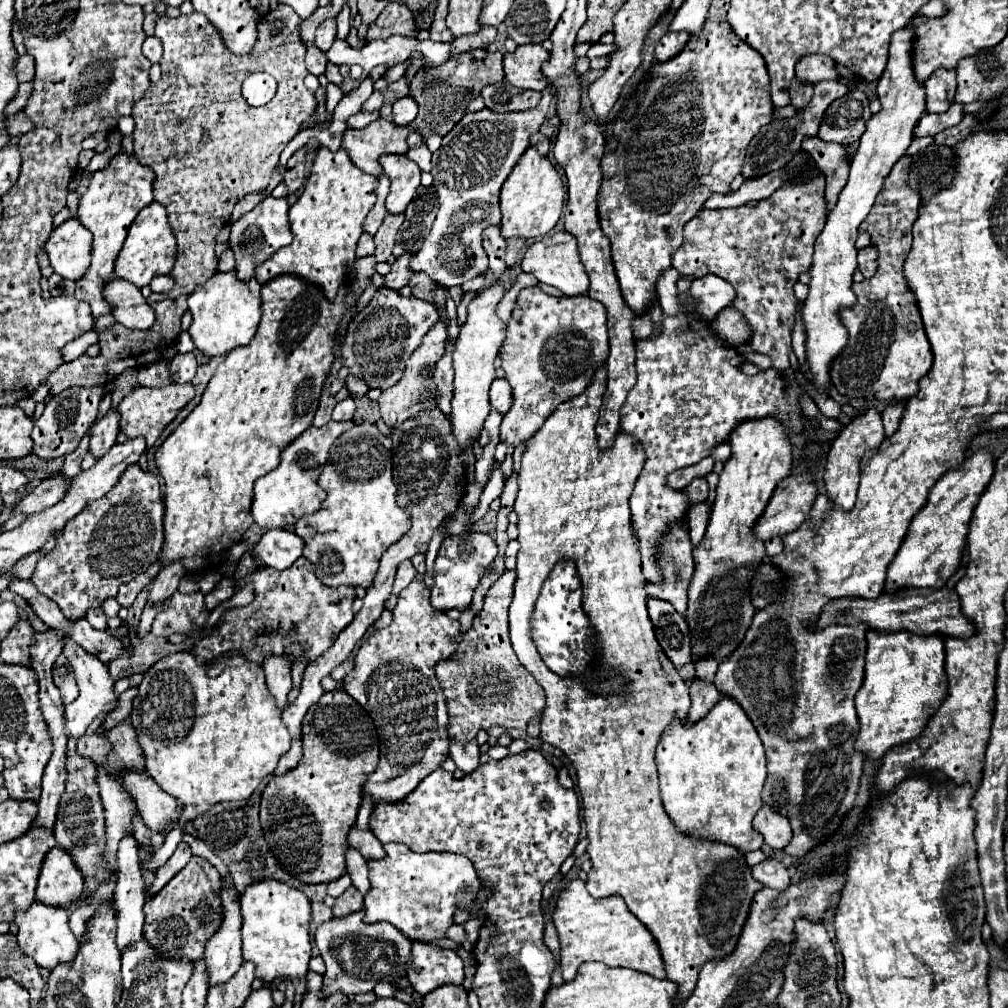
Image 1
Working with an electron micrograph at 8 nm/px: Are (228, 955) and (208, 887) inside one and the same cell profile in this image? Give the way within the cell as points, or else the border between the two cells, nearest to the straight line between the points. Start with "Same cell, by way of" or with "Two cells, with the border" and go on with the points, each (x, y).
Two cells, with the border (204, 956), (206, 943), (219, 930), (223, 919), (223, 905), (220, 899), (222, 880)

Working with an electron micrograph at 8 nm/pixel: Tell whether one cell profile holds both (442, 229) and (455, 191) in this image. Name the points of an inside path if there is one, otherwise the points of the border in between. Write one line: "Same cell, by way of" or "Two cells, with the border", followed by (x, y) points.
Same cell, by way of (445, 210)

